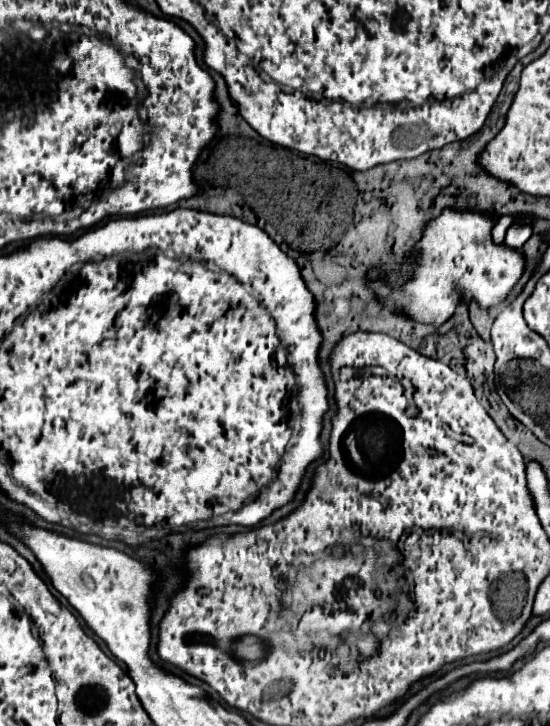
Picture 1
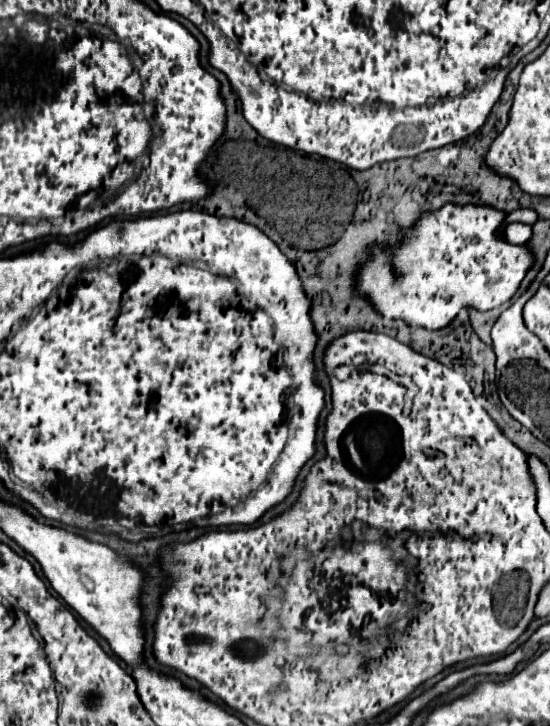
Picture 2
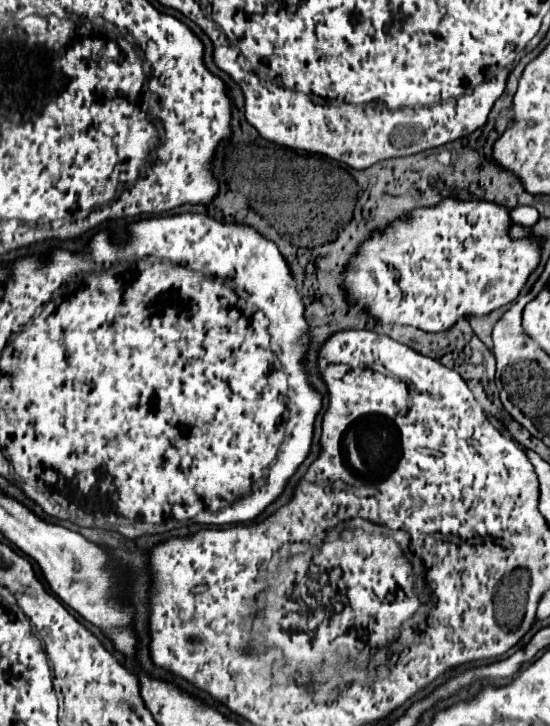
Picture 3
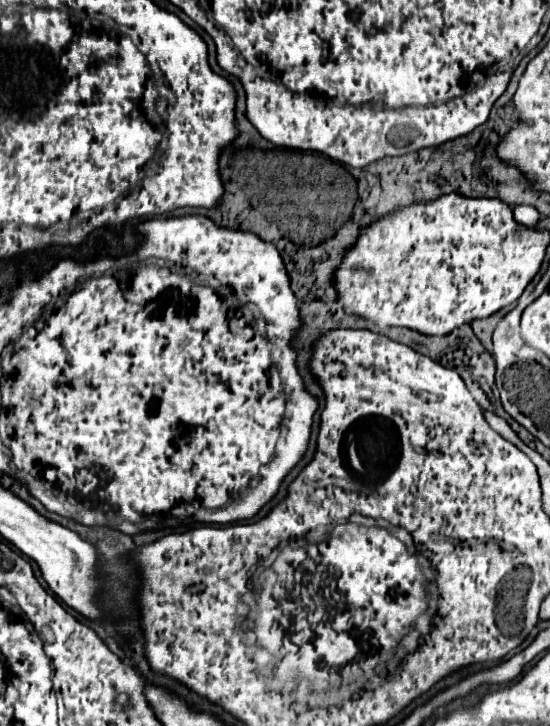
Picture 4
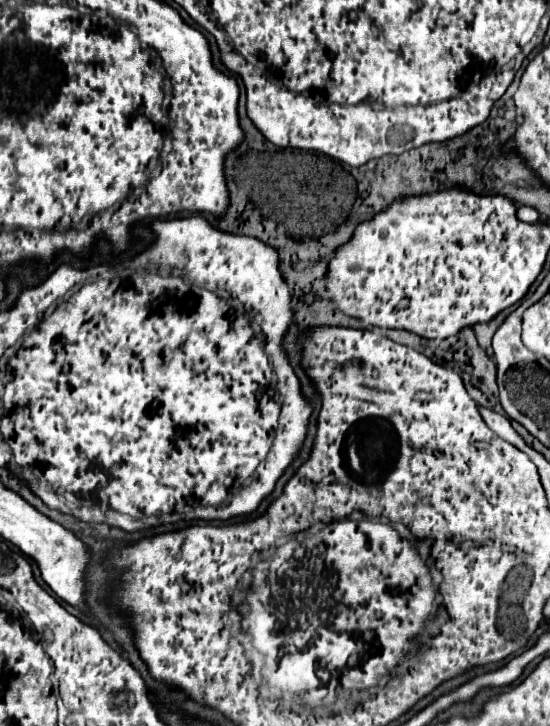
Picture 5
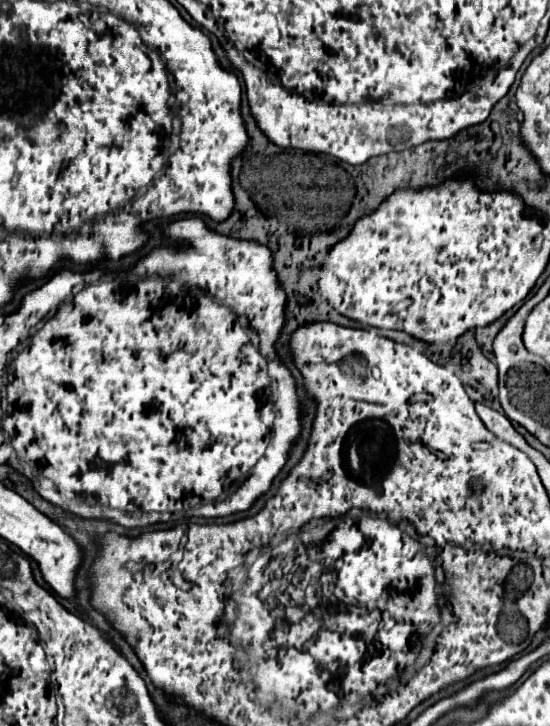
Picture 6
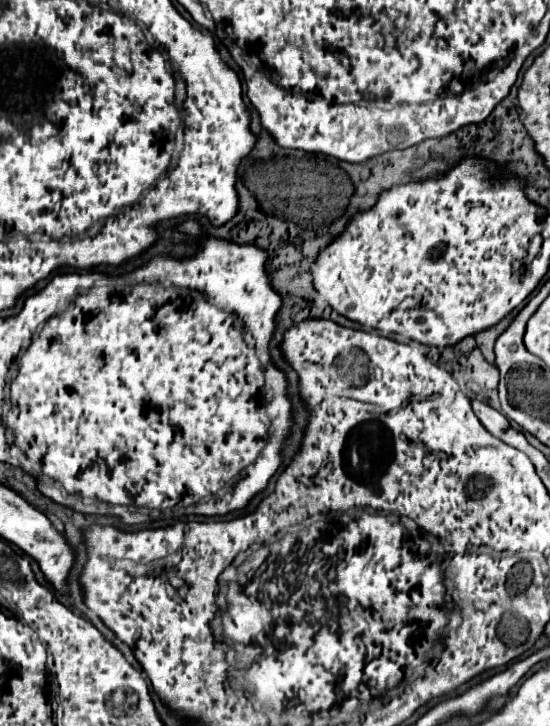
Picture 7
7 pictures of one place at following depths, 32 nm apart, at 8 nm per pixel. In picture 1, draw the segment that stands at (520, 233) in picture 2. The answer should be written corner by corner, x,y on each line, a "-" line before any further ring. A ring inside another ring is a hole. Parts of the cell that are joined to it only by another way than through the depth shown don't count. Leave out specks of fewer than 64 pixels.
512,224
506,232
504,243
512,248
522,249
523,245
528,241
532,234
532,226

